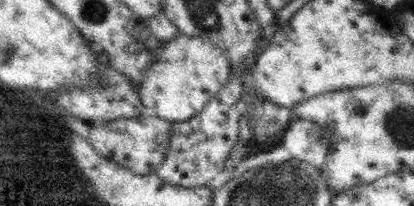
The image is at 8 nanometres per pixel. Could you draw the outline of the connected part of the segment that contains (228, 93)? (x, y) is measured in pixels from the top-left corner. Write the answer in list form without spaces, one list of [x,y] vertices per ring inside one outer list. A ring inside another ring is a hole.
[[[232,72],[227,86],[205,103],[201,112],[194,114],[185,122],[173,121],[169,153],[159,166],[156,175],[166,183],[185,188],[205,187],[224,169],[230,151],[236,144],[241,118],[241,90],[244,80],[240,72]]]

